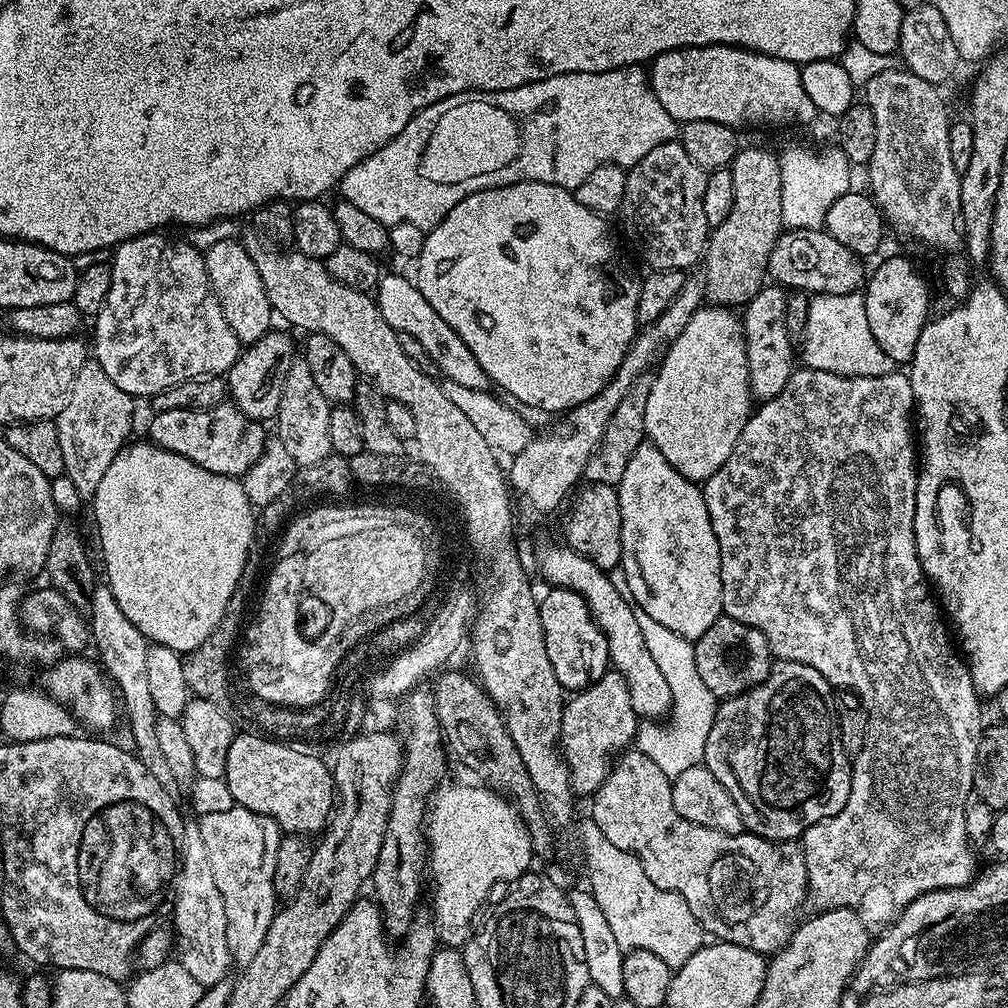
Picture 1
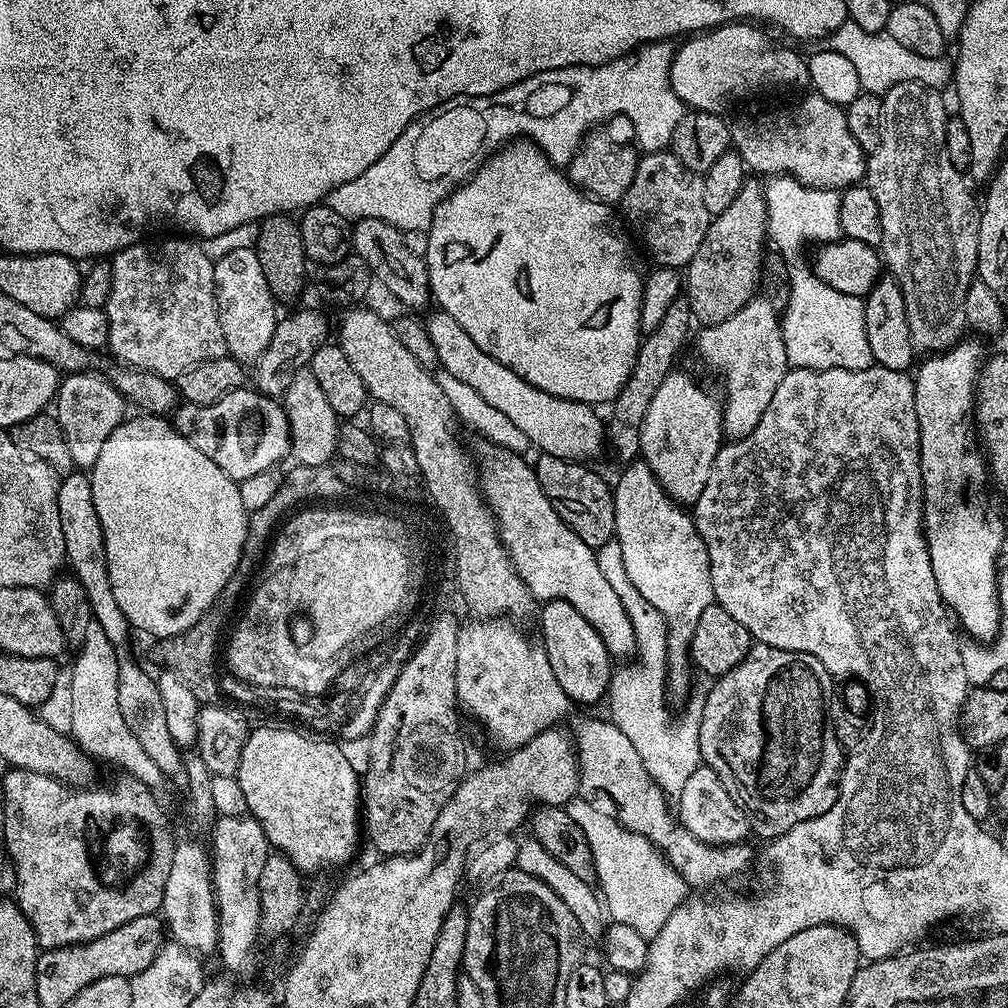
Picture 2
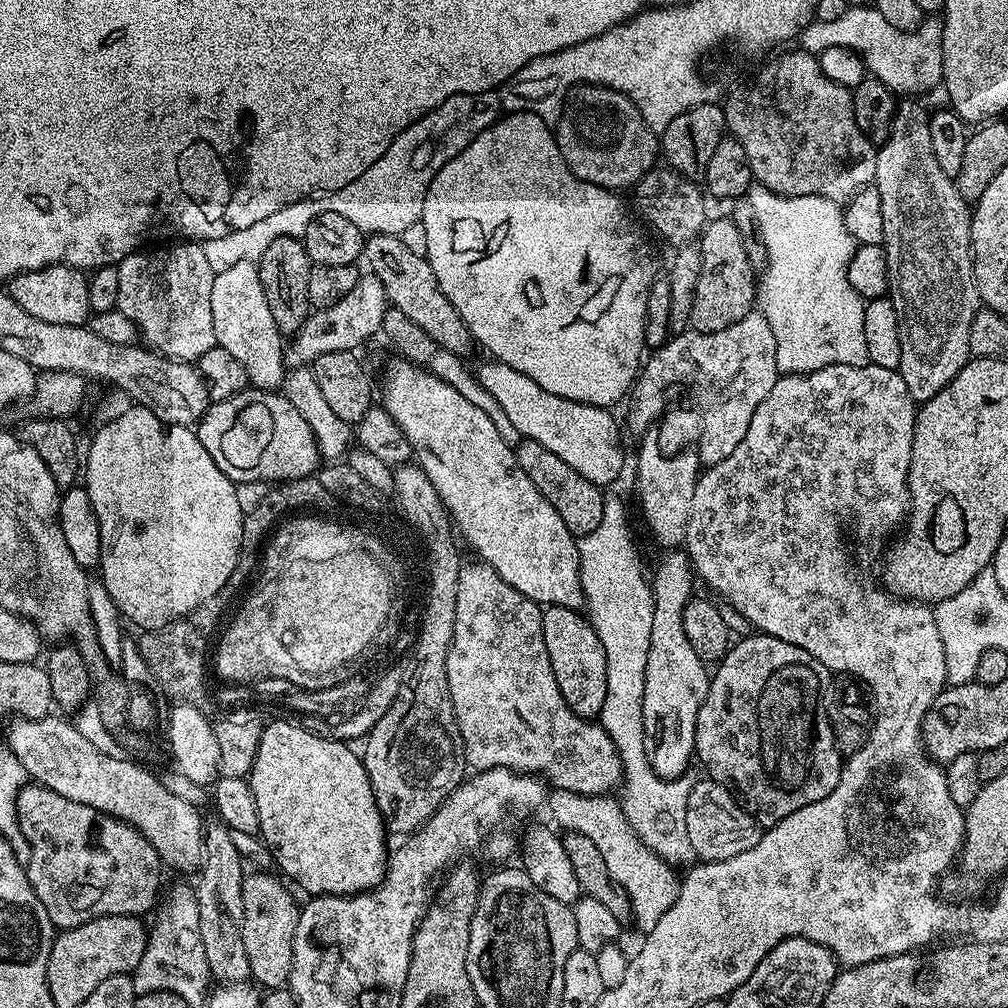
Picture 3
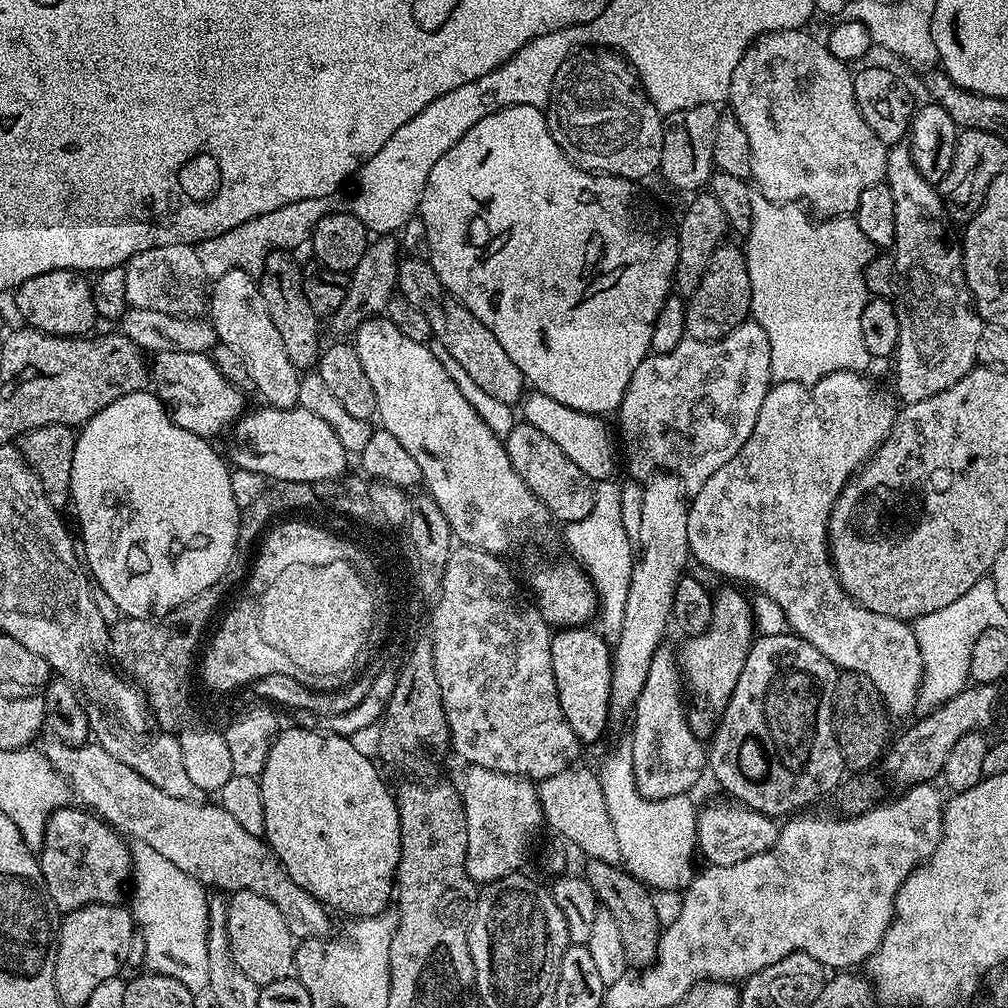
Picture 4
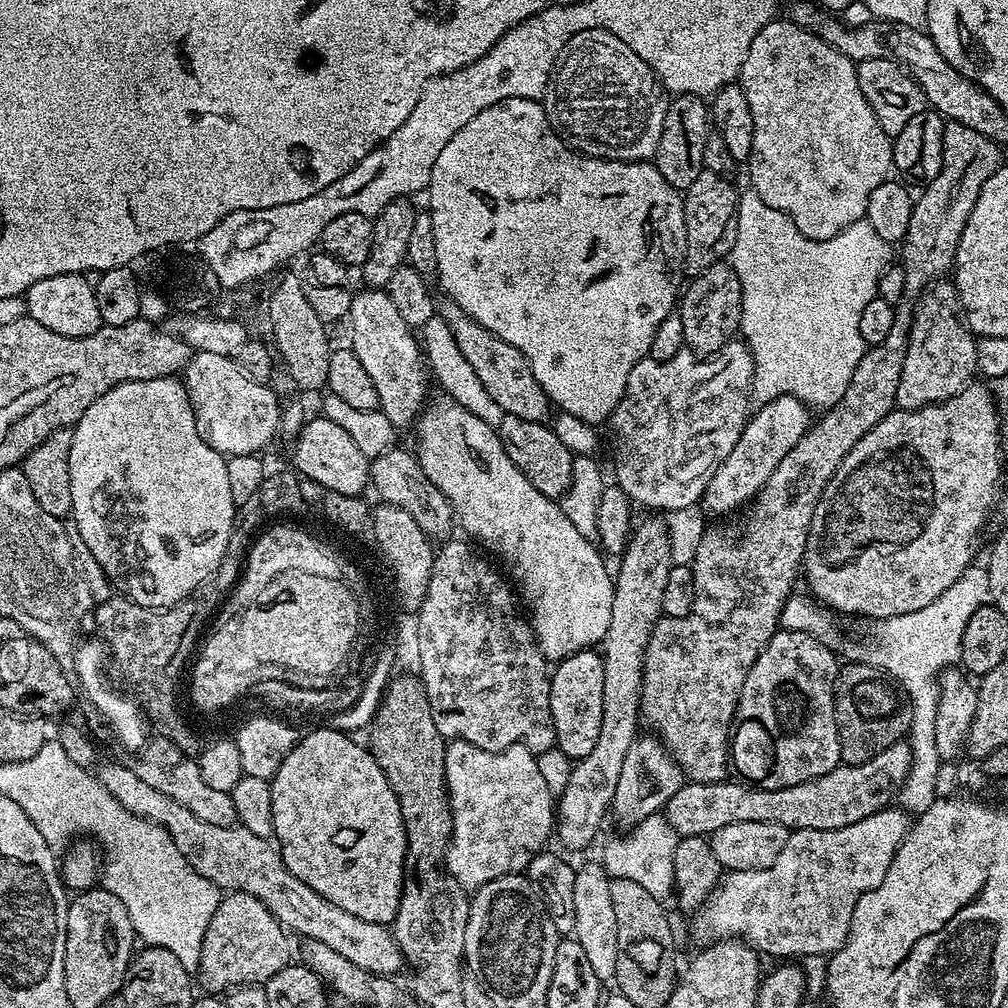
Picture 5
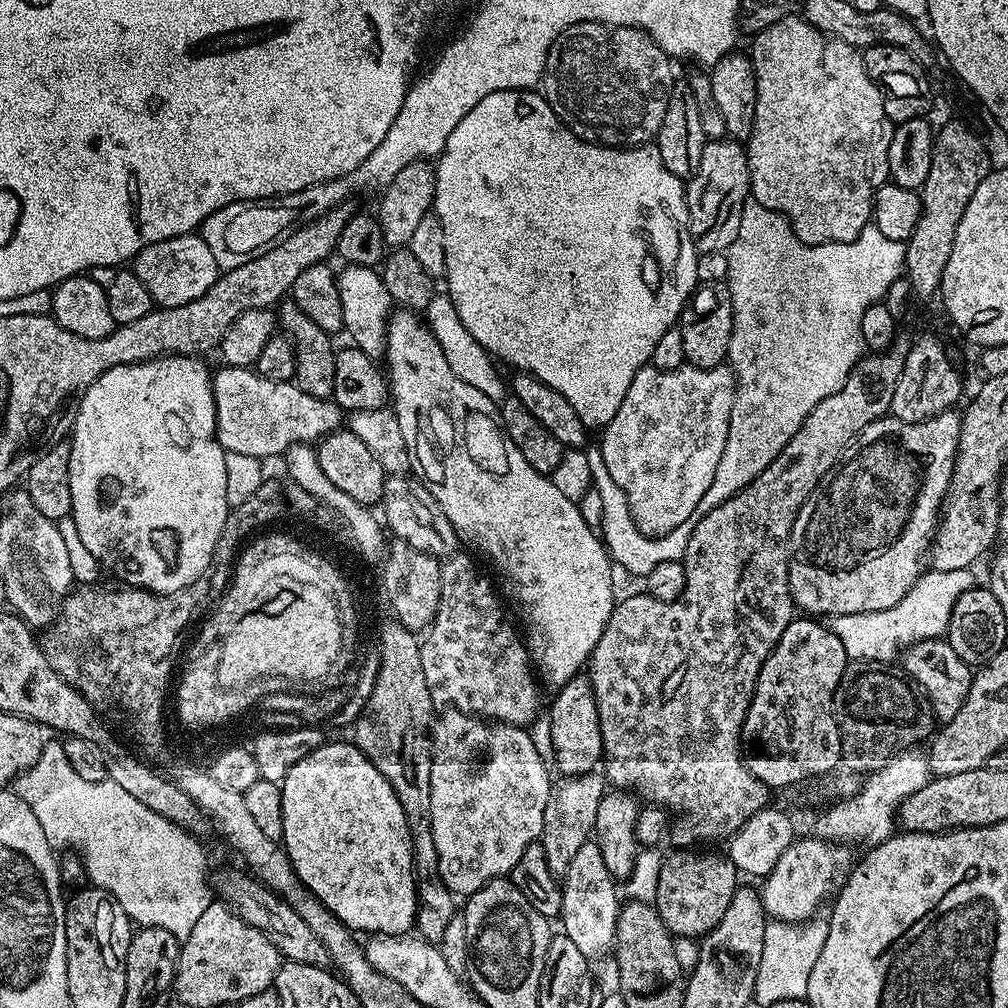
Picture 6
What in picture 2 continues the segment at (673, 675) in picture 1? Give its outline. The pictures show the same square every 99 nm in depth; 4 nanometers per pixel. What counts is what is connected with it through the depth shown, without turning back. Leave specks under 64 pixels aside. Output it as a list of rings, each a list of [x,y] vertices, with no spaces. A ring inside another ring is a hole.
[[[615,539],[606,542],[602,547],[595,549],[596,561],[602,574],[614,586],[614,594],[622,598],[622,606],[626,606],[630,622],[634,626],[636,635],[636,647],[640,656],[640,669],[632,672],[625,678],[620,670],[613,671],[612,683],[608,686],[606,704],[612,707],[610,719],[618,724],[622,734],[634,742],[634,750],[642,758],[650,778],[660,789],[665,797],[672,798],[680,793],[682,786],[690,779],[690,774],[701,767],[700,743],[698,742],[698,730],[702,718],[702,706],[704,696],[698,694],[688,704],[688,713],[681,720],[671,720],[664,713],[664,696],[666,697],[666,664],[668,658],[668,626],[665,624],[662,614],[638,594],[634,582],[626,578],[626,566],[622,563],[622,546]]]

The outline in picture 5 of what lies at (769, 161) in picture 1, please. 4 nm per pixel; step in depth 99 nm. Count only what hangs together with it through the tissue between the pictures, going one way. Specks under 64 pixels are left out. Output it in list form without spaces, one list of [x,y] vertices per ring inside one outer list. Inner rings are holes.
[[[731,263],[715,264],[691,277],[678,300],[687,351],[695,352],[701,358],[715,356],[717,352],[722,351],[739,333],[741,306],[742,290],[738,274],[732,269]]]

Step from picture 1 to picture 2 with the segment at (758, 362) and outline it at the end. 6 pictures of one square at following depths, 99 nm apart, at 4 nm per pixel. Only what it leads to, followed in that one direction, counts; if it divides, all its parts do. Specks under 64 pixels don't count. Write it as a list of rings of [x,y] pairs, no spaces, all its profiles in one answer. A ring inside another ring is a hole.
[[[753,298],[726,322],[709,324],[695,333],[696,352],[712,368],[724,372],[724,434],[729,441],[740,440],[766,414],[778,382],[790,371],[786,358],[786,342],[782,342],[781,317],[771,300]]]

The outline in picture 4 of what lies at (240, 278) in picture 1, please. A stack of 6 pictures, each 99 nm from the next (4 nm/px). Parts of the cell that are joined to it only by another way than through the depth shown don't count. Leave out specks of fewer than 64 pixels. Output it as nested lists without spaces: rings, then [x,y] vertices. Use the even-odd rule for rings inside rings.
[[[241,268],[222,273],[210,288],[210,312],[211,308],[210,319],[217,341],[242,354],[246,370],[250,370],[251,387],[264,395],[263,403],[274,408],[297,407],[302,372],[290,362],[290,354],[286,354],[286,346],[282,346],[282,338],[270,319],[270,310],[266,310],[257,277]]]

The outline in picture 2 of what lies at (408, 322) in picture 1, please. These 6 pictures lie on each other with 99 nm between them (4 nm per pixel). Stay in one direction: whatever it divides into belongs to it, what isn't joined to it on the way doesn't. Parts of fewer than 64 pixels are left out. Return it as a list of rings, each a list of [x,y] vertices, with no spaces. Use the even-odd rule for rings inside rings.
[[[439,310],[426,320],[426,327],[430,336],[430,341],[437,351],[439,367],[443,371],[454,374],[454,378],[466,382],[466,386],[478,390],[482,394],[485,402],[490,402],[494,410],[501,414],[506,414],[522,434],[526,434],[529,445],[533,449],[539,450],[546,456],[557,456],[563,460],[574,460],[577,462],[591,461],[591,456],[596,456],[606,448],[606,424],[595,407],[591,404],[574,402],[573,400],[563,400],[554,394],[546,394],[544,390],[538,390],[536,386],[530,386],[510,366],[502,366],[450,314]]]

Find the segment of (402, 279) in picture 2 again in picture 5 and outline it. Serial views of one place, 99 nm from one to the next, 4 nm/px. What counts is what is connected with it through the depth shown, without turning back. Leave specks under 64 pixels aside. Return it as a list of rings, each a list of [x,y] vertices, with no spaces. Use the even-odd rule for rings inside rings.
[[[445,299],[439,305],[438,314],[450,326],[450,334],[454,334],[454,342],[458,342],[458,350],[478,374],[482,386],[486,386],[486,394],[498,402],[501,413],[514,418],[526,418],[526,422],[548,424],[554,416],[552,399],[542,390],[542,382],[534,378],[534,370],[530,370],[530,362],[522,354],[522,350],[514,350],[510,342],[502,342],[498,334],[486,330],[474,318],[467,316],[455,302]]]

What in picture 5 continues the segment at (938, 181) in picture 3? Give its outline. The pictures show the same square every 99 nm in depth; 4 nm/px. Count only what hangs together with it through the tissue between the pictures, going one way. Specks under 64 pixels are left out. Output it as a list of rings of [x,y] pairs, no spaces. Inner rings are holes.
[[[945,278],[929,284],[924,295],[915,301],[912,313],[912,329],[908,335],[906,346],[906,362],[902,362],[902,378],[898,382],[896,408],[914,410],[924,408],[928,404],[937,404],[946,398],[954,398],[965,386],[973,383],[976,371],[977,337],[968,331],[963,319],[962,309],[956,295],[956,286],[951,279]]]

